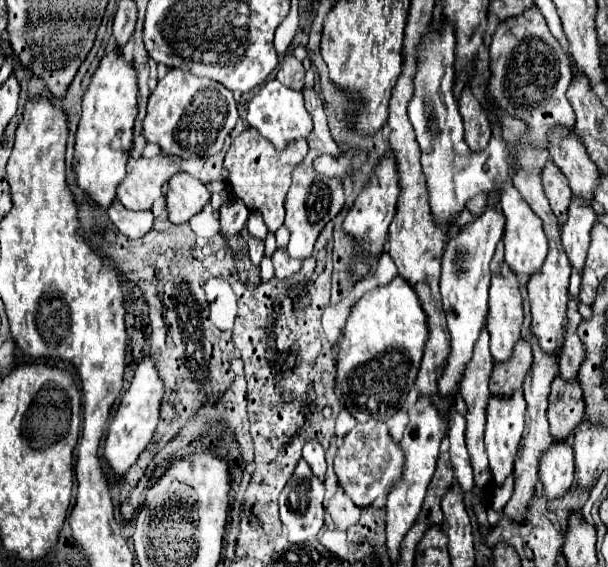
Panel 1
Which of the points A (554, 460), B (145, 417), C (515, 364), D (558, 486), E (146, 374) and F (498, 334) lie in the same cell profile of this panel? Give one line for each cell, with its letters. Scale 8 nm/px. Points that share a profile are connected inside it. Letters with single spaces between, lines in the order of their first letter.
A D
B E
C
F

